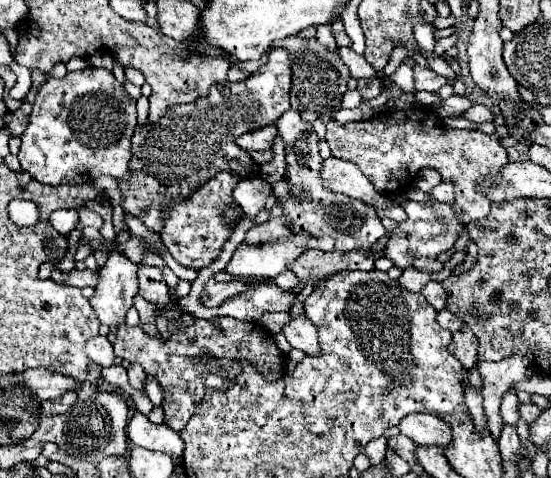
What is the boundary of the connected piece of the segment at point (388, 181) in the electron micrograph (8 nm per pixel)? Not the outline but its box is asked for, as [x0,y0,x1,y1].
[325,110,509,224]

